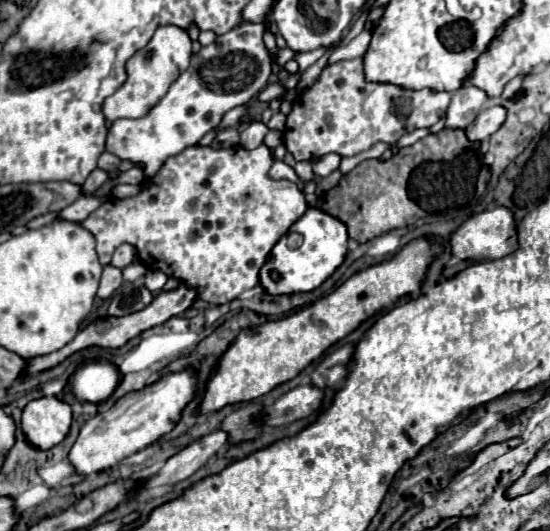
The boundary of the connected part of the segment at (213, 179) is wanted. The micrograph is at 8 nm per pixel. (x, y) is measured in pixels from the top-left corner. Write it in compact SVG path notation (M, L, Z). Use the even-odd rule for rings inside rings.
M266 144L246 150L242 146L212 150L192 146L176 158L168 158L154 178L144 180L146 190L134 198L110 198L94 210L82 226L96 238L96 252L100 264L110 264L112 252L128 242L138 250L140 262L150 270L162 270L166 276L184 280L188 286L200 290L200 298L210 304L226 304L238 298L244 290L260 282L260 268L266 264L276 242L290 230L290 226L308 210L302 190L288 180L272 180L270 166L274 158Z

